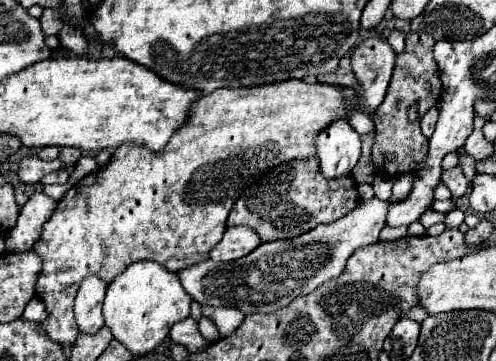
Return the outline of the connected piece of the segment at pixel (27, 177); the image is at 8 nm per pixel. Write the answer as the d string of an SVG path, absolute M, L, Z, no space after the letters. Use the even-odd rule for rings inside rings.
M26 155L20 159L20 165L18 165L18 181L24 185L36 185L44 175L48 175L50 171L56 171L60 167L66 171L72 171L72 167L62 165L58 159L42 161L36 155Z

